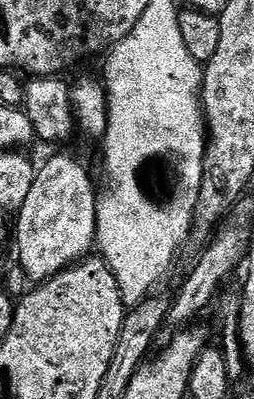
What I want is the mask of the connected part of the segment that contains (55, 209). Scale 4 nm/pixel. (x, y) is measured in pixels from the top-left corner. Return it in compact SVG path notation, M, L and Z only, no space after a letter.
M54 155L37 168L32 189L16 213L18 263L28 278L48 280L91 254L96 243L98 197L89 169L74 155Z

